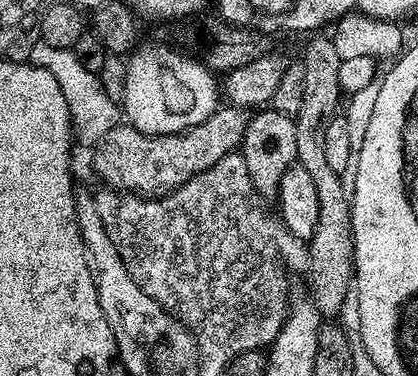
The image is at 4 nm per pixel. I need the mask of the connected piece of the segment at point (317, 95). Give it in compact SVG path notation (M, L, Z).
M317 33L305 47L305 56L299 62L305 69L303 102L295 116L295 149L297 163L315 181L319 197L319 221L315 221L315 233L307 240L309 247L309 291L315 309L322 317L340 316L345 298L351 293L355 283L353 273L353 226L351 225L351 195L341 184L342 176L331 165L327 165L325 138L327 125L338 114L337 102L343 98L339 83L339 69L342 63L332 38L325 33Z

